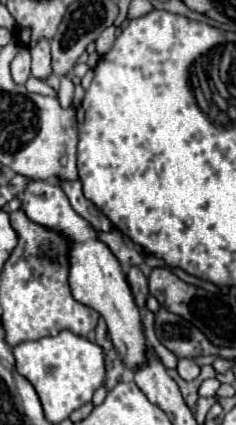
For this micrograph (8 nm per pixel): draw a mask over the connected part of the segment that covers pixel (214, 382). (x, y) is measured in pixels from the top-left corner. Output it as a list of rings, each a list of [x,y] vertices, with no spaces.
[[[206,379],[206,381],[200,385],[198,395],[200,395],[200,397],[212,397],[212,395],[216,395],[218,387],[220,387],[220,381],[218,381],[218,379]]]

